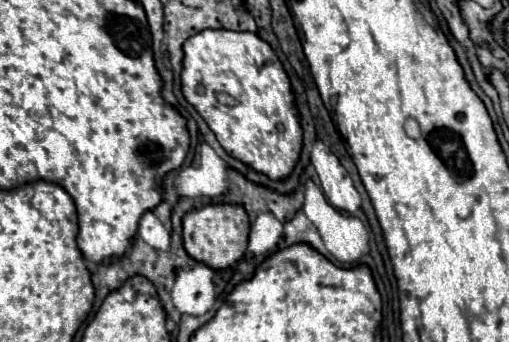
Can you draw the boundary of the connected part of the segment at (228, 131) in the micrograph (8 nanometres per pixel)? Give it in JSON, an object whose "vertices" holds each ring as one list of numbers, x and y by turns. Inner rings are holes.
{"vertices":[[204,30,190,36,184,42,182,60,182,94,196,108,196,112,206,120,210,130,216,134,222,148,272,180,286,178,298,162,302,150,302,126,298,112,294,108,294,96,290,90,290,80,276,58,268,42,258,38,254,32,232,32,232,30]]}

